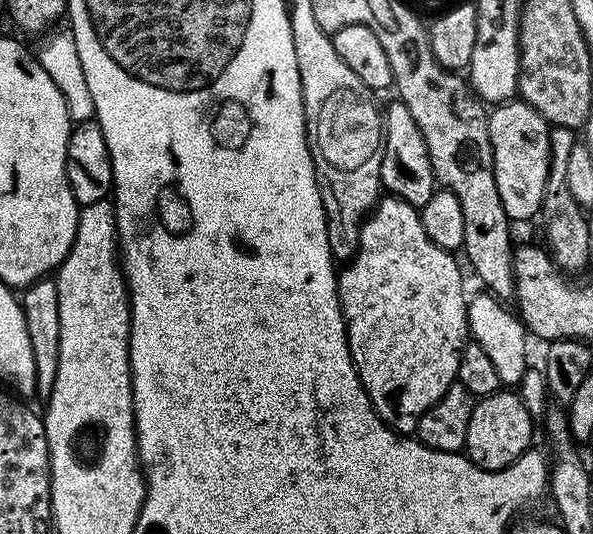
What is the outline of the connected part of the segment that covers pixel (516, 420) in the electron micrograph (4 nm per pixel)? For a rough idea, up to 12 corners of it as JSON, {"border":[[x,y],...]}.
{"border":[[515,391],[479,397],[464,447],[491,472],[533,447]]}

